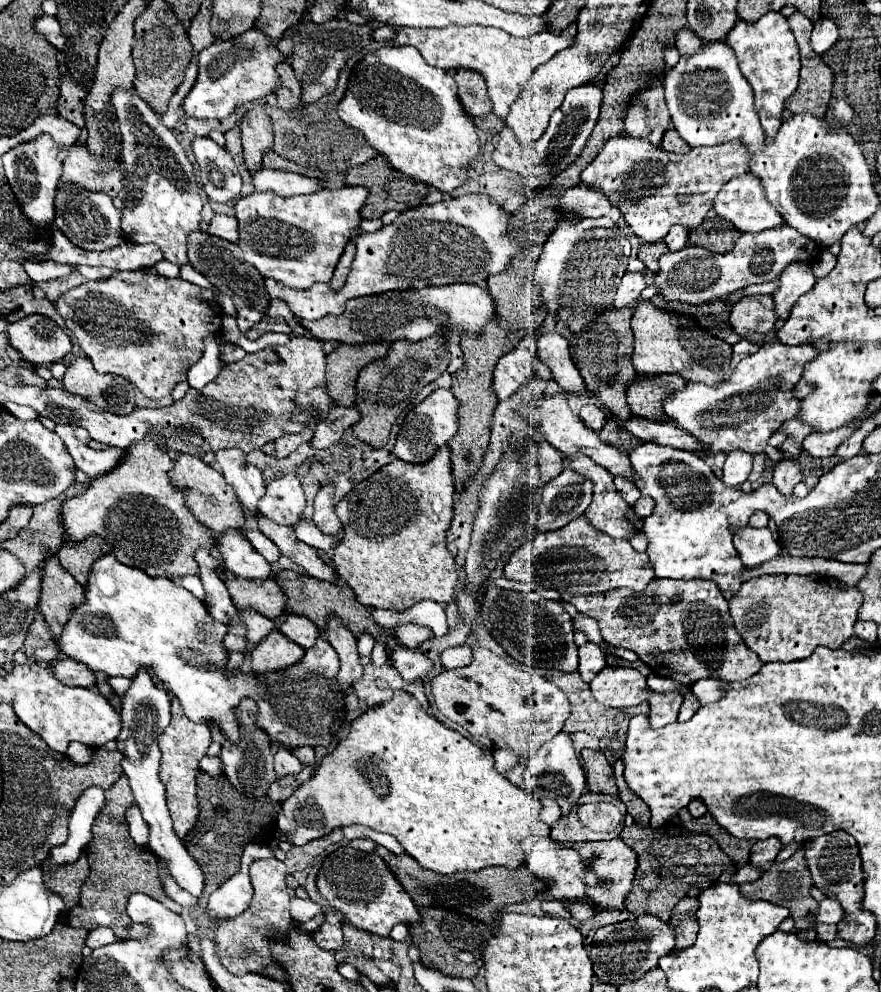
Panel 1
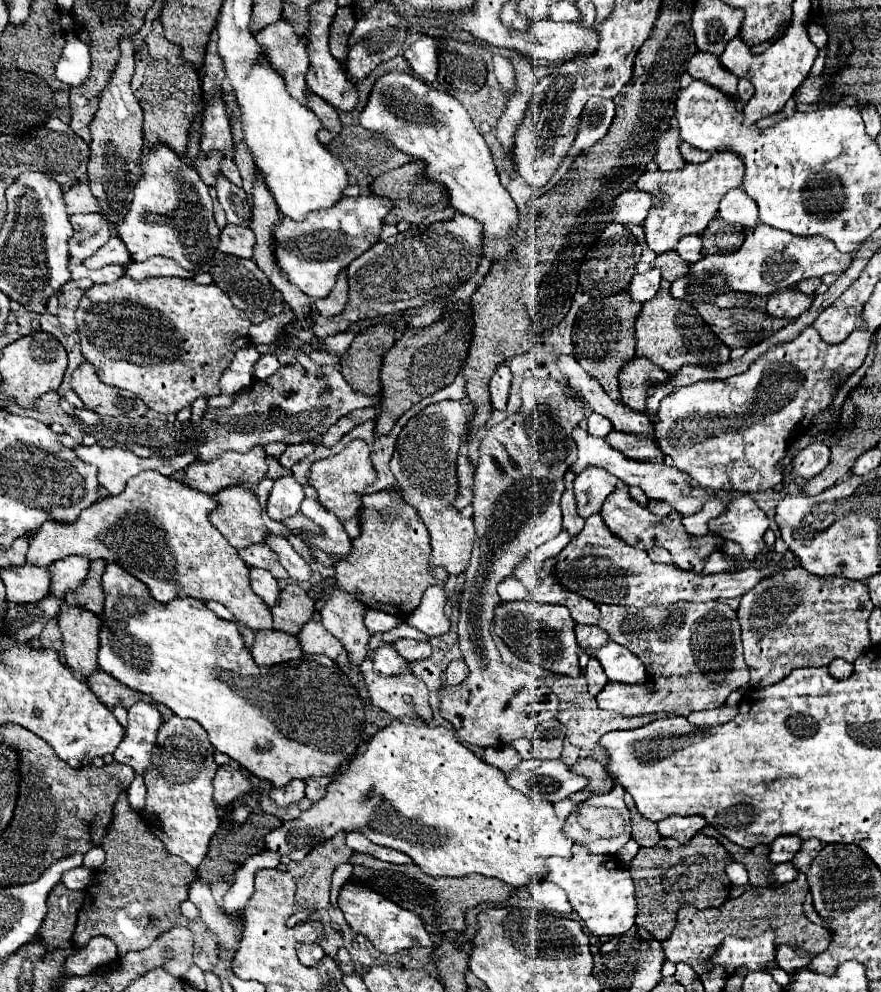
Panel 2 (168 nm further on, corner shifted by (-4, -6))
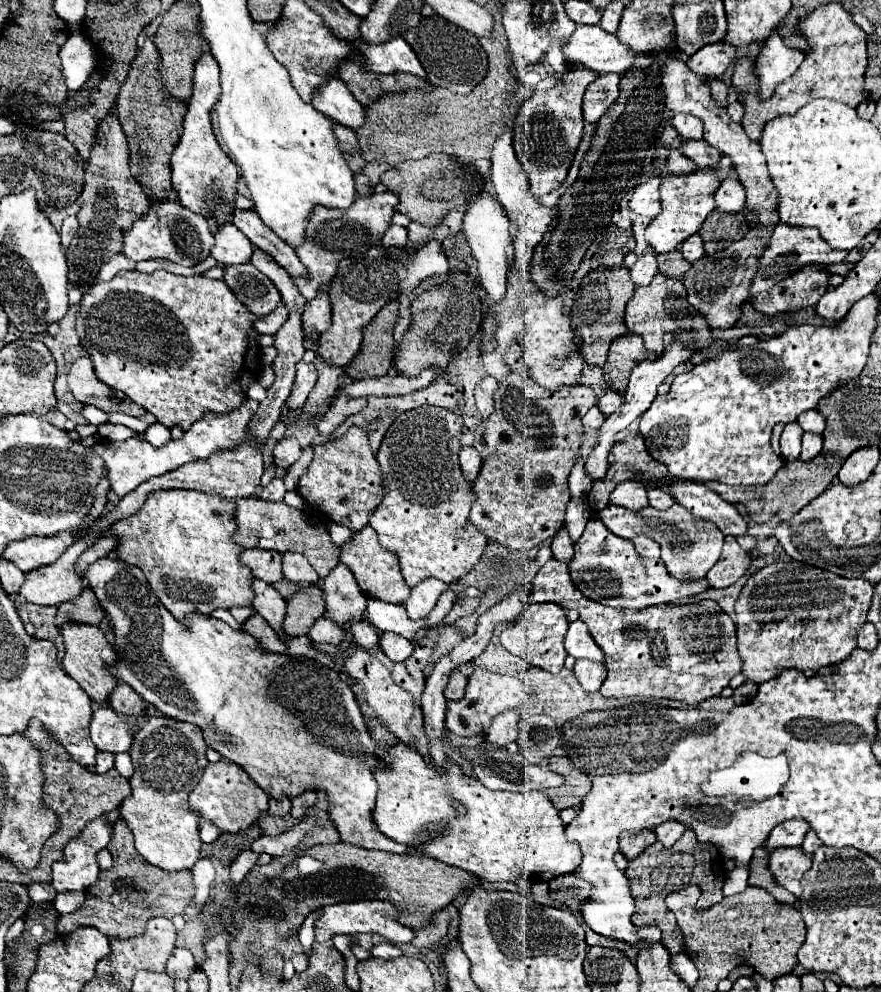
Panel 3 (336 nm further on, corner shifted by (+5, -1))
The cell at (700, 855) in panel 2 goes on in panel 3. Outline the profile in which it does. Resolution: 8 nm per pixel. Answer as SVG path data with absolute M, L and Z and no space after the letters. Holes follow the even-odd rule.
M686 829L686 833L670 849L662 847L658 841L654 845L650 845L636 861L628 863L626 877L630 881L632 897L636 901L632 923L660 927L662 929L662 945L670 953L684 953L684 935L676 923L674 913L664 903L666 895L674 893L678 889L684 889L686 885L698 885L702 891L702 895L698 899L700 909L710 909L712 905L716 905L724 899L722 885L726 879L726 869L724 869L722 857L714 845L704 845L704 843L696 841L696 835L692 835L690 829Z

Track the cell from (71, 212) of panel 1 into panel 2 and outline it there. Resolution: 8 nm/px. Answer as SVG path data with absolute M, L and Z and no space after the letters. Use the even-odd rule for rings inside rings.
M101 212L73 214L69 220L75 232L69 238L69 256L73 264L81 264L85 258L93 256L113 236L111 222Z

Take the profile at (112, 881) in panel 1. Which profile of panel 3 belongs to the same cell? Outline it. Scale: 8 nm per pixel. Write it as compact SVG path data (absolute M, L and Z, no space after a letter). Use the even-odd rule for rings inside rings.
M122 817L116 821L116 833L108 845L108 851L114 859L112 869L98 875L98 881L86 889L86 901L74 913L60 915L60 919L56 921L56 929L60 935L72 933L74 929L88 925L96 927L106 937L128 939L136 937L138 933L144 933L146 921L150 917L172 919L174 915L184 913L186 905L194 897L192 871L168 873L164 869L148 865L134 849L132 831Z

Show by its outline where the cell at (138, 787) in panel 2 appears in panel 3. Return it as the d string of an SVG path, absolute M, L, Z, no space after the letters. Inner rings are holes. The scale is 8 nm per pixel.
M118 753L118 755L114 755L114 767L116 767L116 771L118 771L122 777L126 777L126 779L130 779L132 773L134 773L134 767L132 767L132 763L130 763L130 755L128 755L128 753Z

